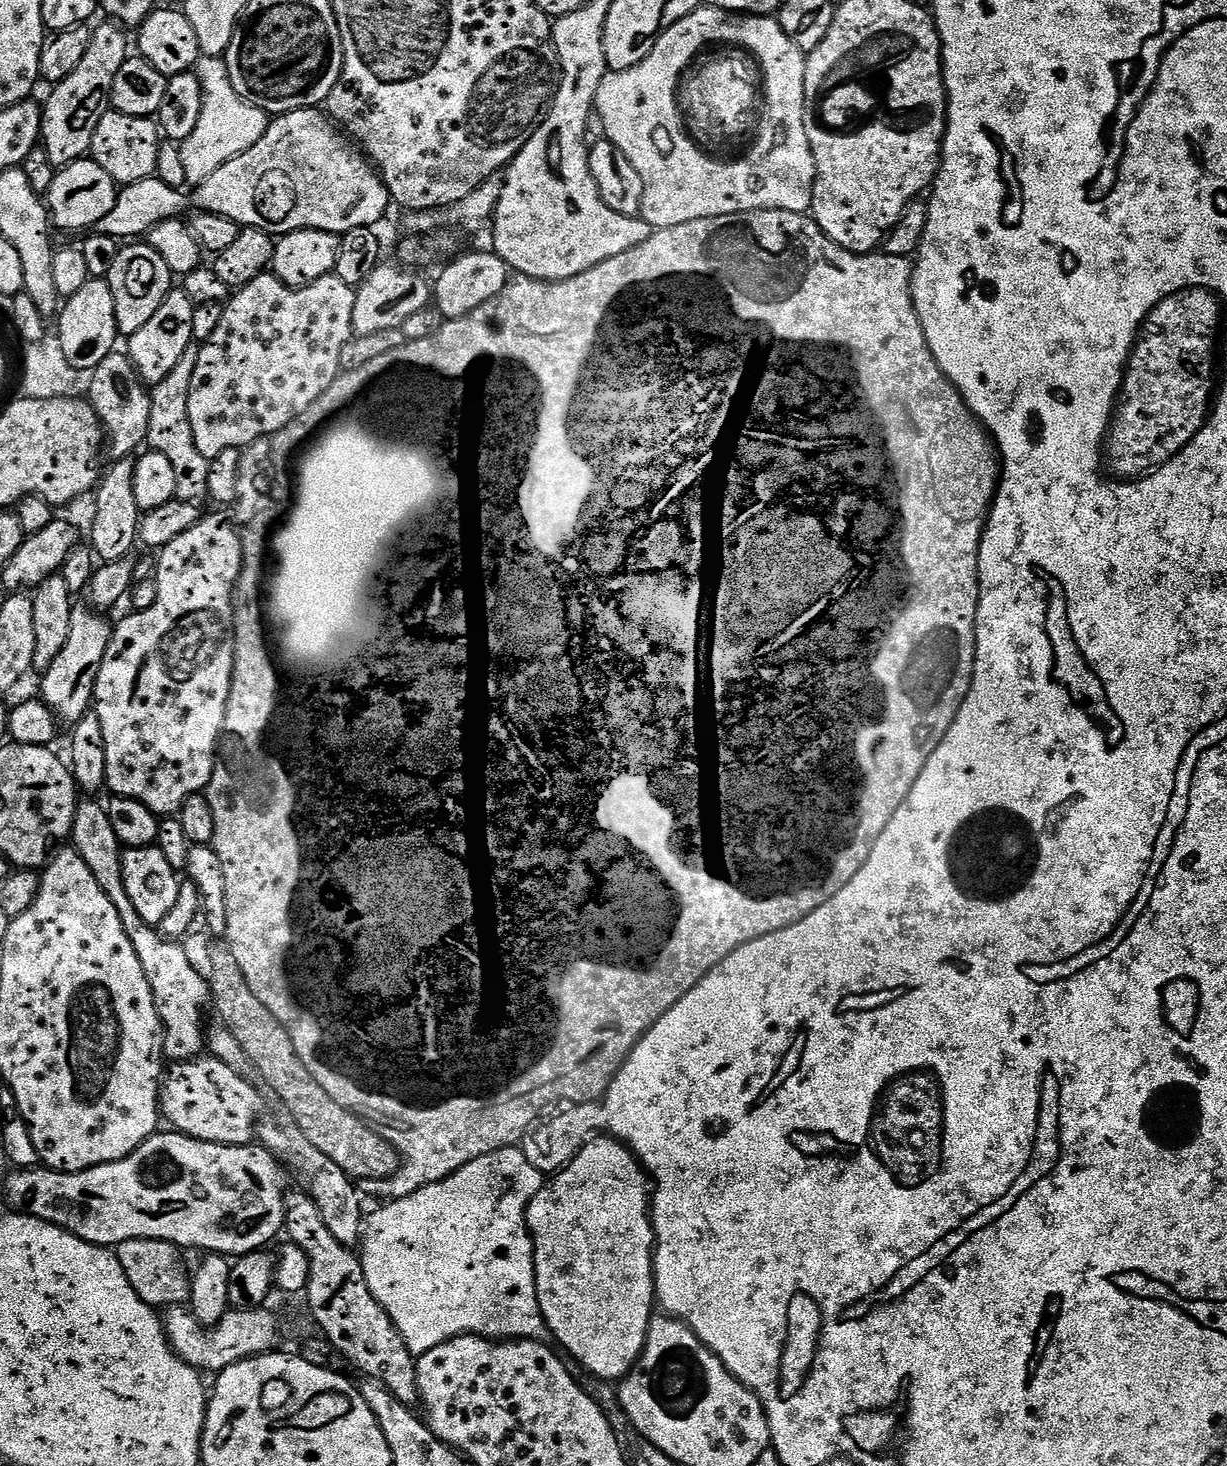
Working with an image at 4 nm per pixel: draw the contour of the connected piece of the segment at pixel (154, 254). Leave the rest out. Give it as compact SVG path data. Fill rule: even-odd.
M132 242L121 247L118 259L114 261L106 279L114 294L116 330L124 338L142 330L142 326L146 326L146 322L154 318L158 306L162 306L162 302L174 288L170 266L166 266L166 262L162 262L162 254L158 254L158 250L154 250L146 242Z

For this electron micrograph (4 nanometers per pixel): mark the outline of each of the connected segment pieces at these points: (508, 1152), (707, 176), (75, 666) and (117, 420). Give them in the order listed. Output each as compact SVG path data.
M520 1146L494 1150L494 1154L486 1154L482 1158L474 1158L466 1166L462 1166L453 1176L447 1176L433 1184L419 1188L401 1200L385 1203L372 1217L367 1217L366 1227L362 1232L362 1255L360 1265L364 1268L366 1282L370 1286L370 1294L386 1310L386 1314L394 1322L398 1334L406 1342L413 1356L419 1358L434 1346L442 1346L442 1342L450 1342L459 1336L484 1336L487 1340L540 1340L546 1332L544 1315L538 1302L536 1293L536 1267L534 1266L534 1246L532 1236L528 1232L528 1207L533 1198L542 1190L546 1183L546 1176L534 1168L533 1163L526 1158Z
M701 6L670 26L658 38L654 50L638 62L638 66L630 66L630 70L607 72L602 78L602 86L598 86L595 115L604 123L603 135L626 158L630 158L630 166L638 170L638 178L642 178L644 193L642 194L642 210L640 216L653 228L669 228L682 226L682 222L694 222L698 218L714 218L739 212L753 212L763 208L777 208L791 212L807 213L812 206L812 191L816 177L814 154L810 150L810 138L806 138L806 122L804 121L804 83L806 82L806 53L782 30L779 19L768 14L733 14L720 8Z
M73 607L70 638L66 638L66 646L62 646L62 654L54 658L54 666L50 666L50 670L42 674L41 680L44 681L40 684L39 695L44 703L63 723L65 720L68 726L75 726L93 707L98 670L102 666L102 658L106 658L106 650L112 637L113 625L107 624L100 617L103 615L99 611L88 608Z
M113 350L98 366L90 373L92 381L88 384L87 399L92 408L98 414L101 424L104 425L106 437L106 448L109 453L113 452L113 457L128 458L133 454L136 447L143 445L147 441L147 430L150 426L151 398L152 394L149 385L145 384L144 379L138 374L138 370L132 364L132 360L120 350Z

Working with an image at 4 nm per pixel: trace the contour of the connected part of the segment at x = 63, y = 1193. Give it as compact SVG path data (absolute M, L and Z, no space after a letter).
M175 1130L157 1131L155 1136L138 1146L126 1158L106 1162L102 1166L87 1168L81 1172L55 1172L53 1168L37 1166L34 1168L22 1168L9 1171L8 1175L3 1177L4 1192L8 1195L8 1200L13 1204L15 1211L20 1214L37 1216L40 1220L50 1222L78 1238L82 1238L91 1244L101 1246L117 1246L126 1242L128 1239L158 1239L167 1243L175 1244L181 1250L187 1248L205 1248L203 1251L208 1254L215 1254L225 1258L239 1258L249 1255L251 1252L258 1252L267 1249L272 1239L276 1235L281 1235L284 1228L284 1214L286 1211L286 1191L284 1192L284 1172L281 1161L273 1156L267 1148L263 1146L241 1146L239 1144L211 1144L195 1140L189 1136L182 1135Z

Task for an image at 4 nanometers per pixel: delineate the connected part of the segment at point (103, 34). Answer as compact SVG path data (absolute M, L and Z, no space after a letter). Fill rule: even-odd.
M113 20L105 21L93 27L90 46L87 47L85 57L82 58L82 62L78 64L77 69L74 70L73 74L70 74L70 77L50 90L52 92L42 106L41 143L47 152L47 157L50 158L51 164L58 170L74 163L76 160L83 159L91 151L98 122L111 109L114 77L130 55L125 27Z

